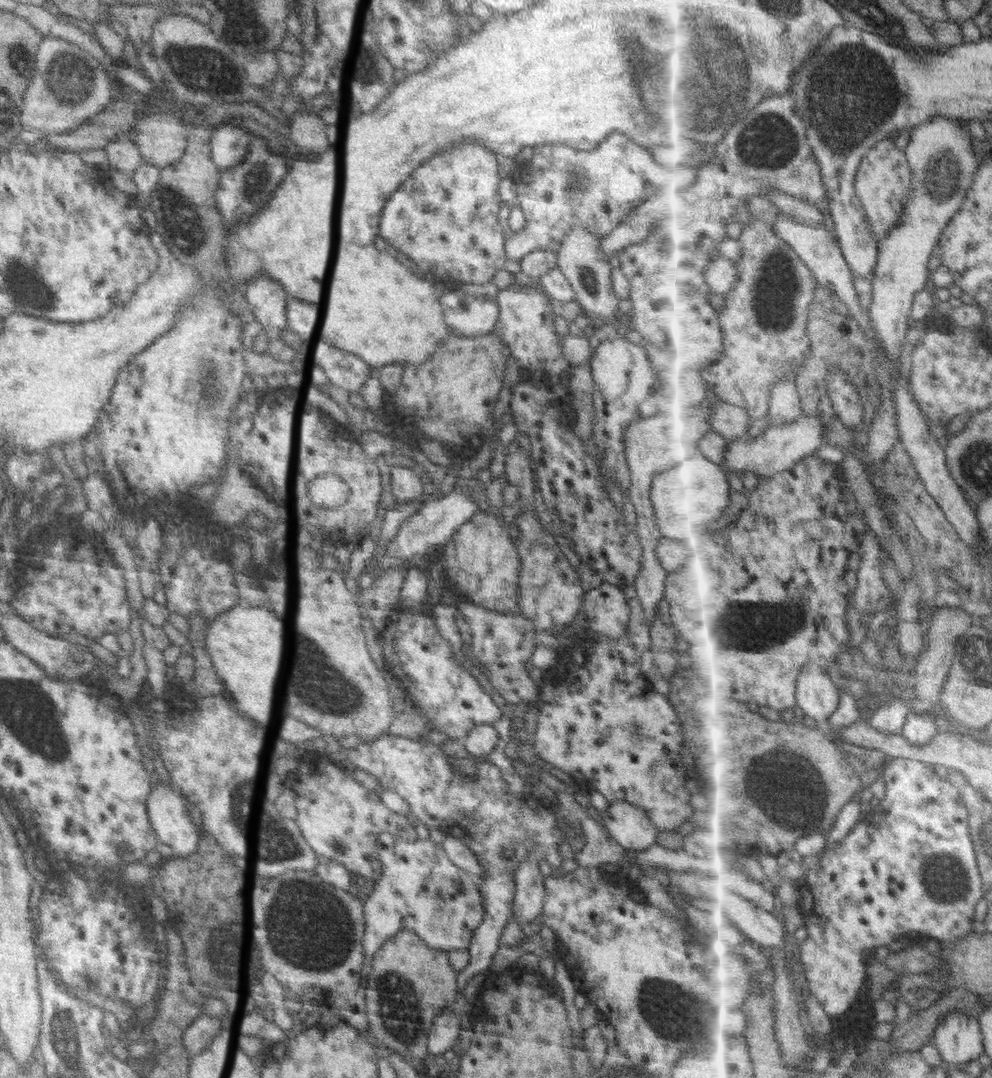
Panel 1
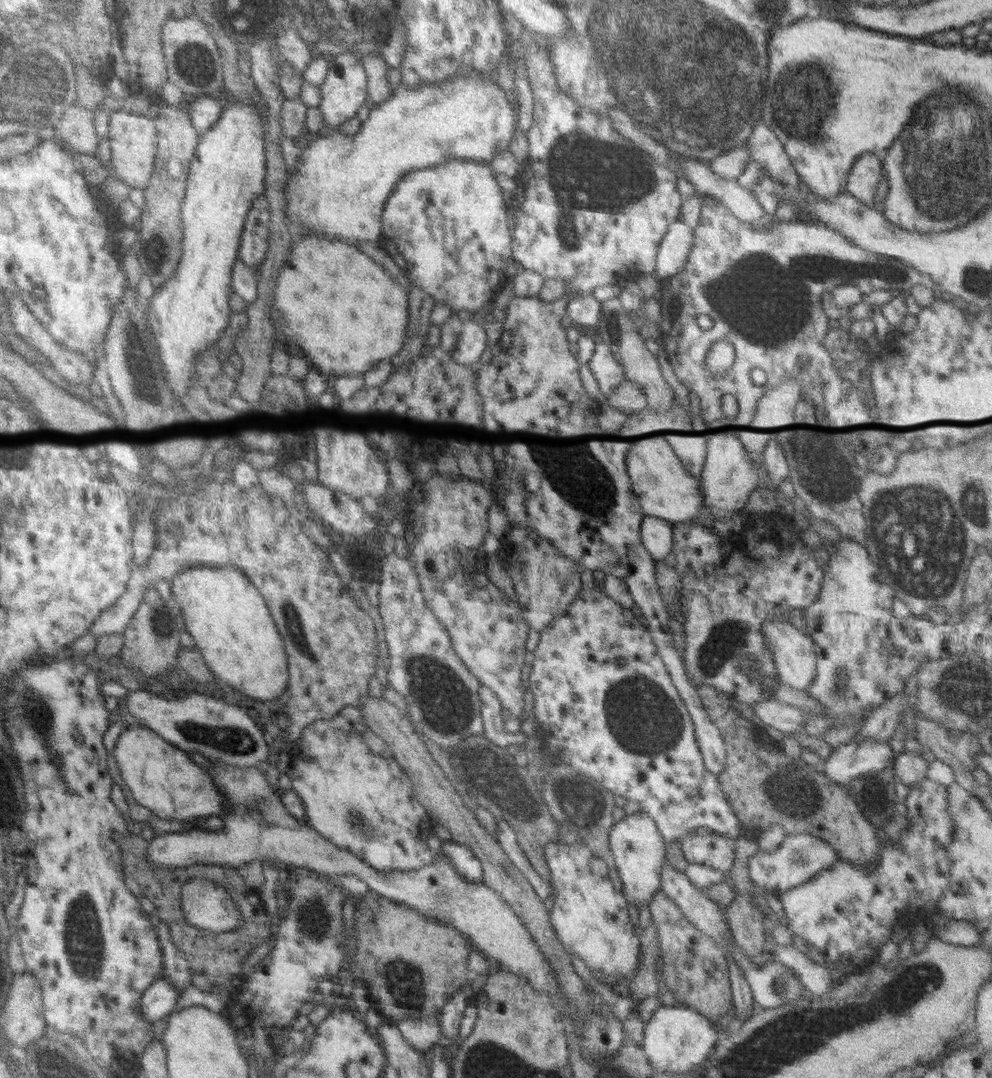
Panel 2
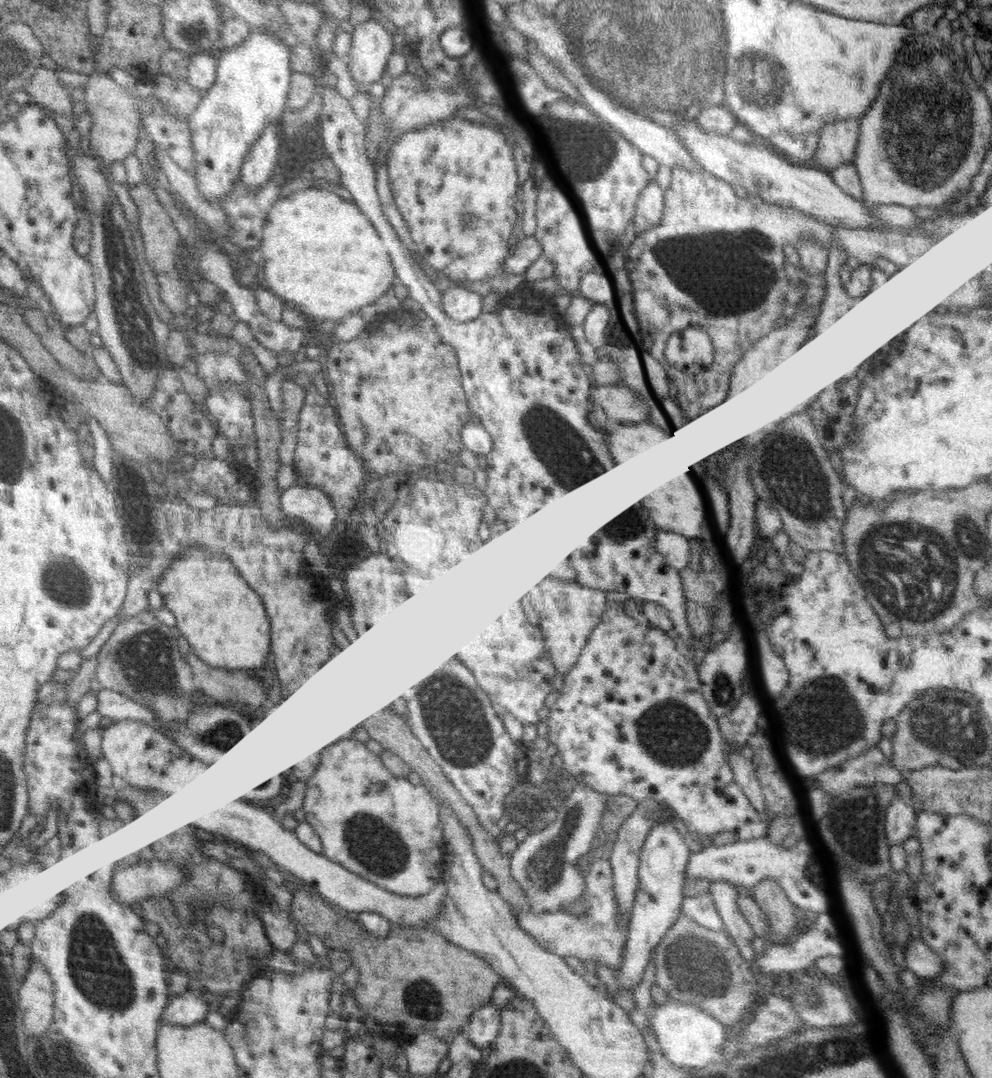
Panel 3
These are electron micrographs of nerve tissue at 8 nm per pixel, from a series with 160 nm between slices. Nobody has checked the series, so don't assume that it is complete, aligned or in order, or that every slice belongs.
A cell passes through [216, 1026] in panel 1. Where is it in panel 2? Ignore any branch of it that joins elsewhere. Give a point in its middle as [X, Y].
[154, 1060]

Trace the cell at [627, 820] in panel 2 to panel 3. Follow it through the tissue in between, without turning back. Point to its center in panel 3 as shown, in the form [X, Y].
[664, 862]

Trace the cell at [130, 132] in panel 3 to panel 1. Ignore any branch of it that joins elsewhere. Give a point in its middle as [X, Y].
[161, 139]

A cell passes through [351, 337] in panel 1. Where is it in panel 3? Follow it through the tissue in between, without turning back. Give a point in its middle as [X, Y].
[321, 252]

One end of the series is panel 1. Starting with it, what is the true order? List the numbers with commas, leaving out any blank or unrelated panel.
1, 2, 3

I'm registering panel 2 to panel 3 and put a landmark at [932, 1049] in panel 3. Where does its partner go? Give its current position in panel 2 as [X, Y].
[943, 1015]

